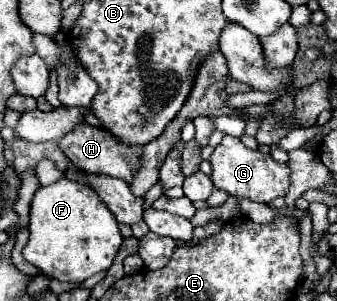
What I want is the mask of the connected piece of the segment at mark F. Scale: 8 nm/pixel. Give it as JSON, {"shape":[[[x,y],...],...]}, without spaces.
{"shape":[[[61,177],[57,183],[51,183],[51,185],[35,191],[33,203],[31,203],[29,233],[31,233],[29,241],[23,247],[25,261],[35,265],[43,275],[59,279],[59,281],[67,281],[67,283],[83,283],[91,275],[107,271],[123,243],[115,215],[101,203],[97,193],[91,191],[89,187],[69,181],[65,177]]]}

